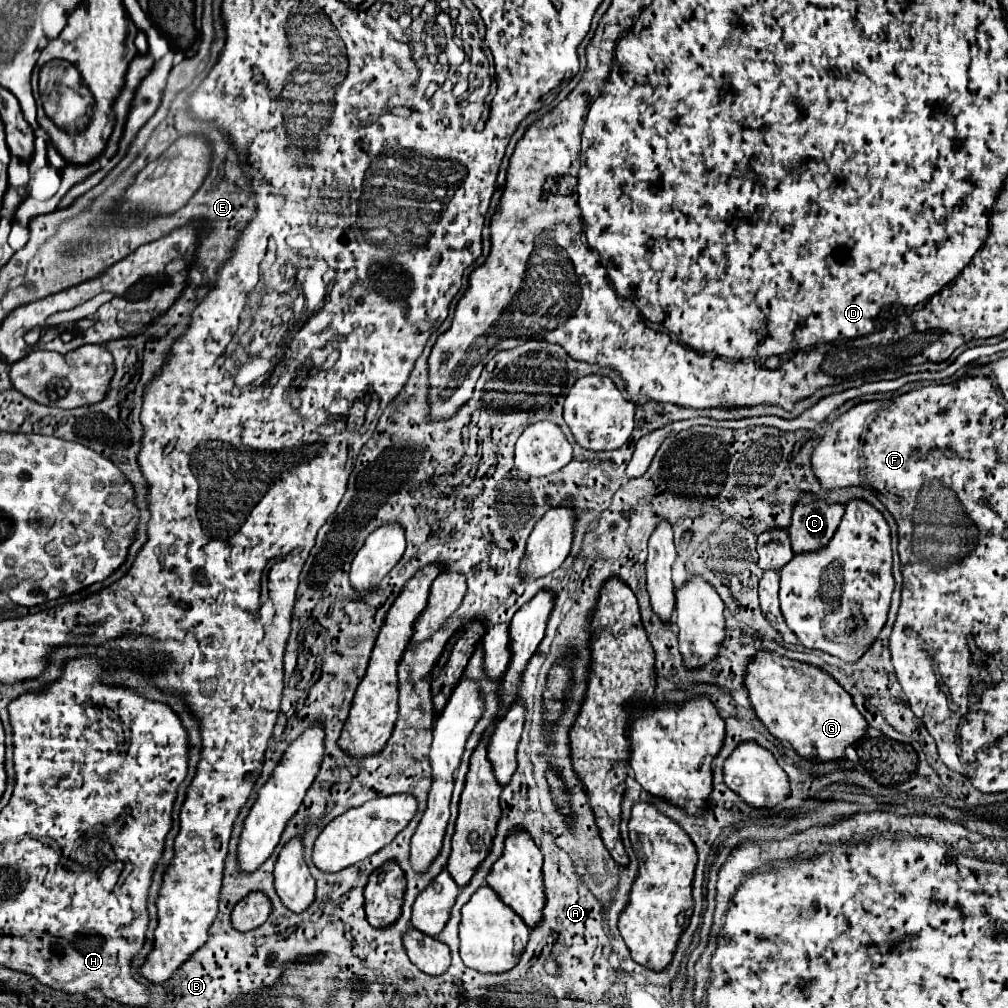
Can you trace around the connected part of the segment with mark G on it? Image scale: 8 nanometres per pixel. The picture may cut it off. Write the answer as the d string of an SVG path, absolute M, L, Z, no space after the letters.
M761 651L747 669L745 687L757 717L769 733L779 741L787 741L807 761L841 761L845 749L867 735L867 721L853 705L851 695L819 667Z

